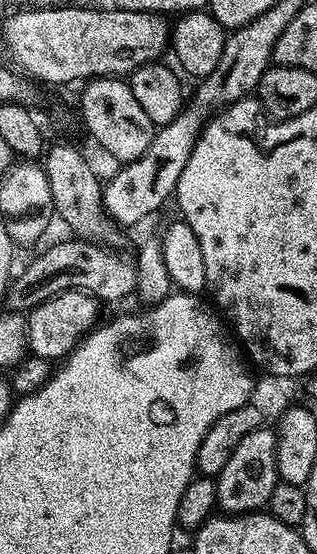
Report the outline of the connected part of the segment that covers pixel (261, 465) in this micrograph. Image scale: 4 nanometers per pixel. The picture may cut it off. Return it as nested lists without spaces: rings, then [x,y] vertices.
[[[263,426],[244,434],[240,446],[232,450],[232,458],[220,470],[216,478],[218,486],[218,508],[226,514],[245,514],[265,509],[270,503],[270,495],[280,483],[276,466],[276,446],[278,438],[273,427]]]

